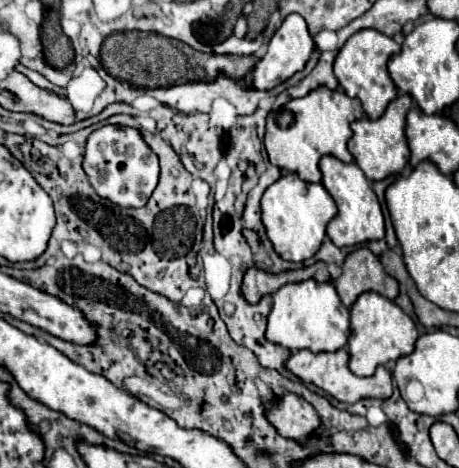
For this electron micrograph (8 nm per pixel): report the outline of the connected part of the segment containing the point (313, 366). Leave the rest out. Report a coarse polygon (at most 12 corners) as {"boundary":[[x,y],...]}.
{"boundary":[[348,351],[292,353],[288,369],[338,401],[388,399],[392,375],[348,369]]}

